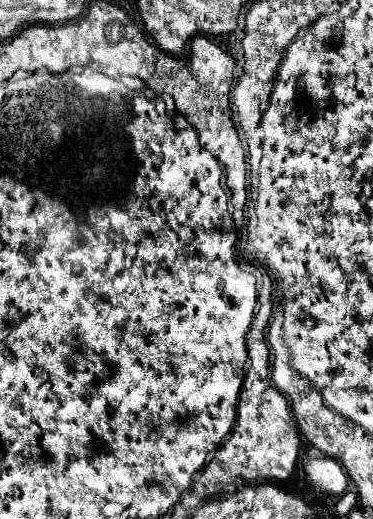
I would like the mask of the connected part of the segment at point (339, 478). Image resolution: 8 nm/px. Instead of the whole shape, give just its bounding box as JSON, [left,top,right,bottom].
[306,457,346,495]

